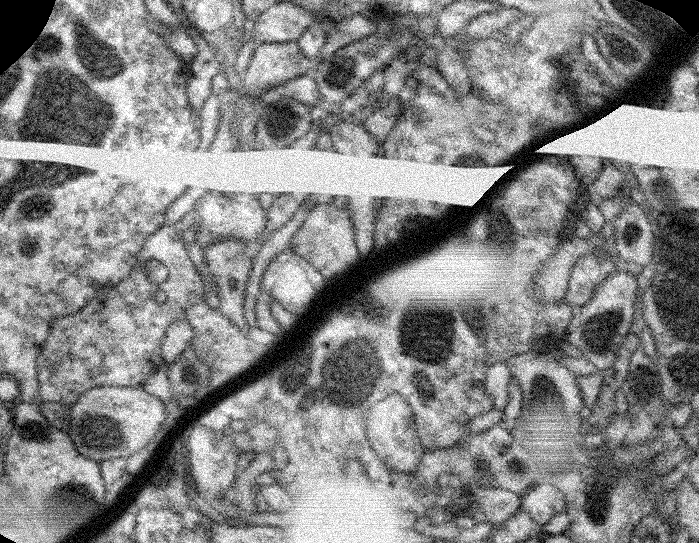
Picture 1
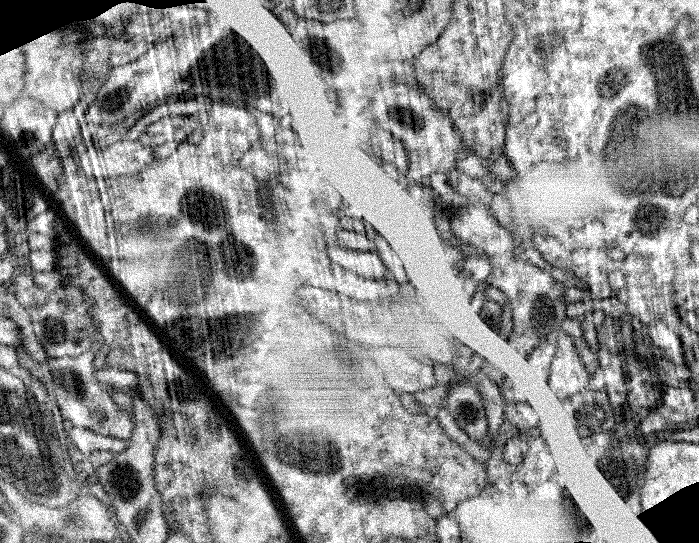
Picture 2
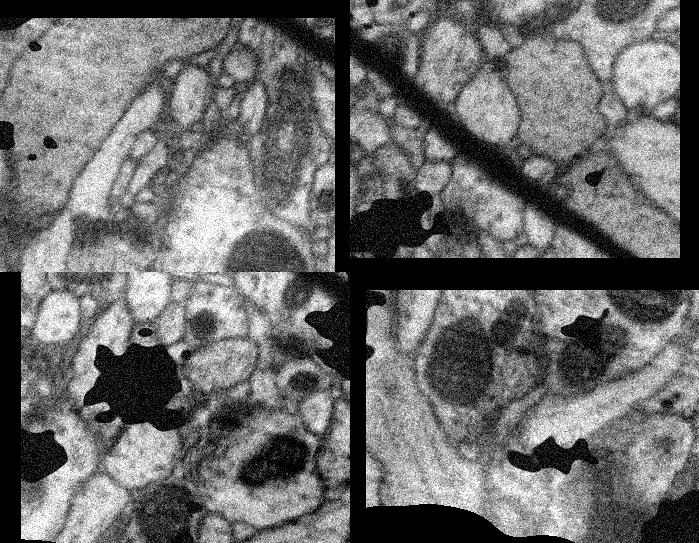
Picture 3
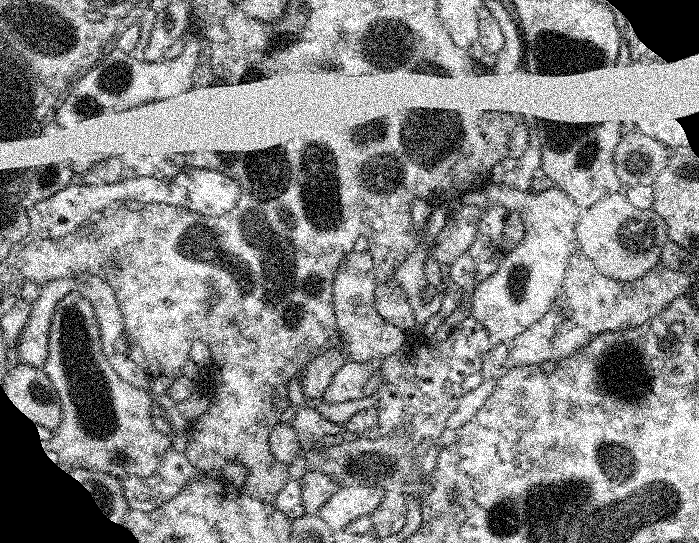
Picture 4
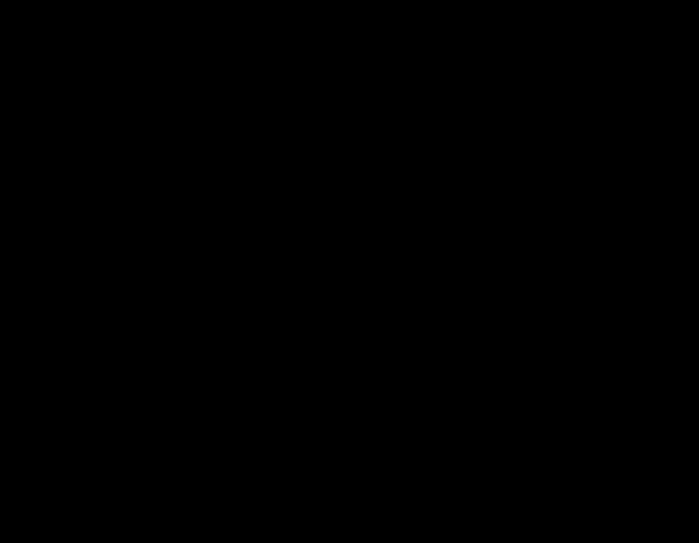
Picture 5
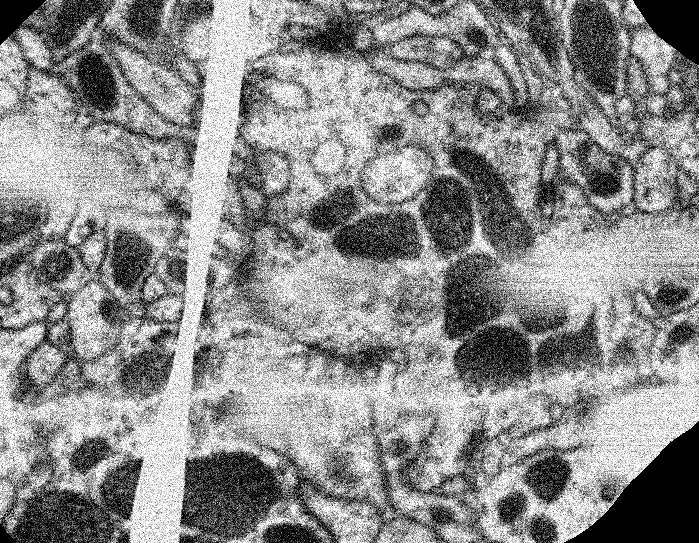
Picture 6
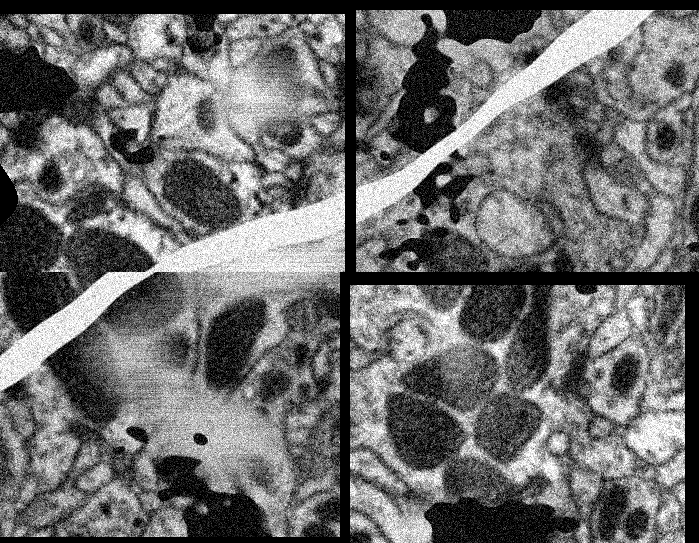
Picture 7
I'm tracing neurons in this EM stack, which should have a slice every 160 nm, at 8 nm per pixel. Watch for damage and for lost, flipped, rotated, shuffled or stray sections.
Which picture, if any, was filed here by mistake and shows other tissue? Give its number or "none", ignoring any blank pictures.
3

